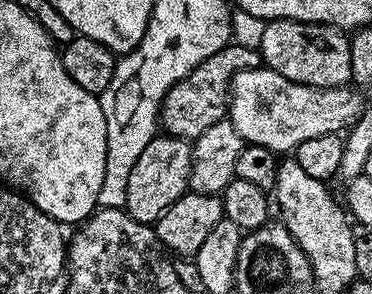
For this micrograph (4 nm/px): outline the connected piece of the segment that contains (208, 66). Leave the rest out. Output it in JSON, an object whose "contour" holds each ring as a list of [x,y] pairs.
{"contour":[[[231,42],[220,53],[212,53],[188,77],[176,81],[172,89],[162,102],[162,108],[158,114],[158,122],[161,130],[172,137],[181,139],[198,139],[211,125],[216,125],[216,121],[227,118],[230,109],[230,86],[236,77],[245,67],[257,67],[260,63],[260,56],[257,51],[244,49],[244,45]]]}

